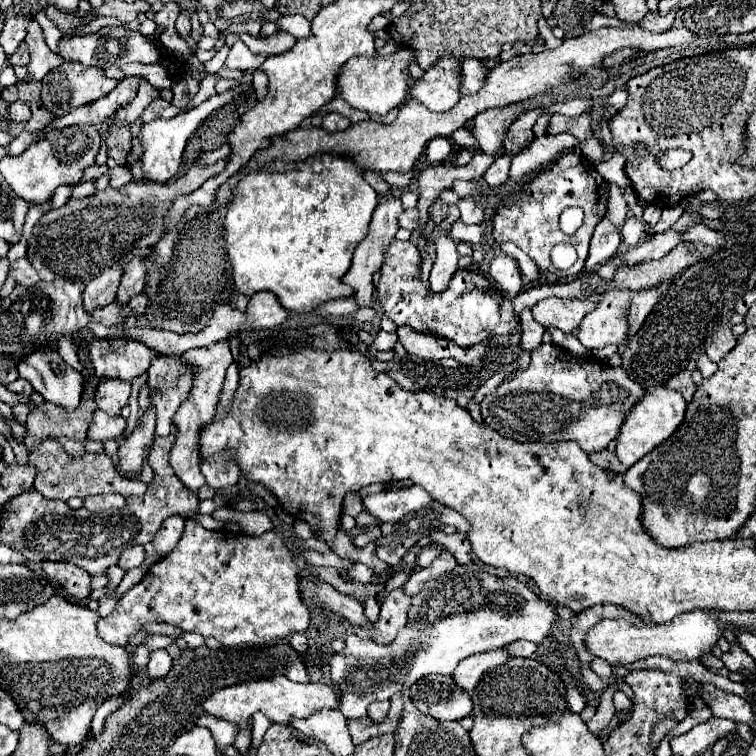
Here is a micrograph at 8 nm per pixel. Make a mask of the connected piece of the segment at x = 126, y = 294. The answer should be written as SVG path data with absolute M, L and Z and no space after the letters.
M134 257L124 269L124 277L118 287L116 303L120 307L128 307L128 301L134 295L140 295L144 291L144 281L146 281L146 263L144 263L144 259Z

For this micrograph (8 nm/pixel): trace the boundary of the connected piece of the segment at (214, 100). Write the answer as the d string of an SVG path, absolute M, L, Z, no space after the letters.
M226 91L222 95L214 95L210 97L208 101L204 101L202 105L190 109L190 111L184 111L172 119L154 119L150 123L144 123L142 125L142 131L140 131L140 147L142 147L142 171L144 171L144 179L146 181L154 181L154 183L166 183L170 181L176 173L178 173L178 167L180 167L180 161L182 161L182 153L184 153L184 147L186 147L186 141L188 137L198 129L198 125L216 109L224 107L226 103L234 101L236 97L240 95L240 91Z

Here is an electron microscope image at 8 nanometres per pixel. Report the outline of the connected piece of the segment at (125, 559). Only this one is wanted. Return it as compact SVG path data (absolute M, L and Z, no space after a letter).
M138 545L138 547L134 547L134 549L124 551L124 553L120 555L120 561L118 561L116 565L120 565L124 571L128 571L128 569L132 569L132 567L138 567L138 565L142 563L144 555L146 555L146 553L144 553L144 547Z

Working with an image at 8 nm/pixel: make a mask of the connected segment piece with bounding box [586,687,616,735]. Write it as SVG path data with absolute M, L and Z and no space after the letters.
M608 687L608 689L602 693L602 697L600 697L600 705L598 705L598 709L596 709L596 715L586 723L588 729L590 729L590 733L600 735L600 731L612 721L612 717L614 717L612 695L614 695L614 691L616 691L614 687Z

